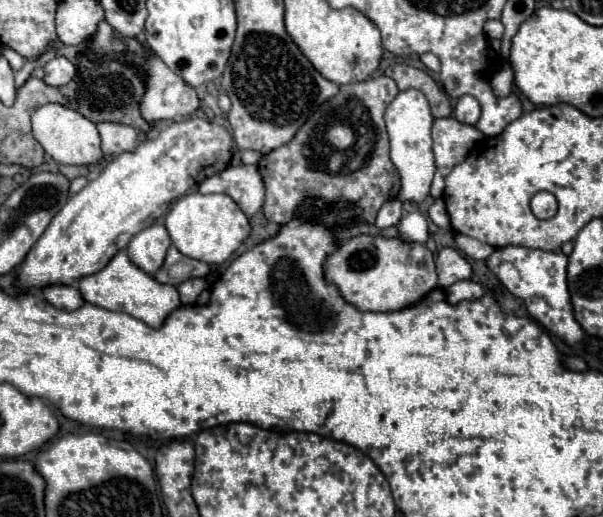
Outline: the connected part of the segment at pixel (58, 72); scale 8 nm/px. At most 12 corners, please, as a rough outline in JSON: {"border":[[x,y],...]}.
{"border":[[64,56],[44,66],[48,86],[64,86],[76,76],[76,66]]}

